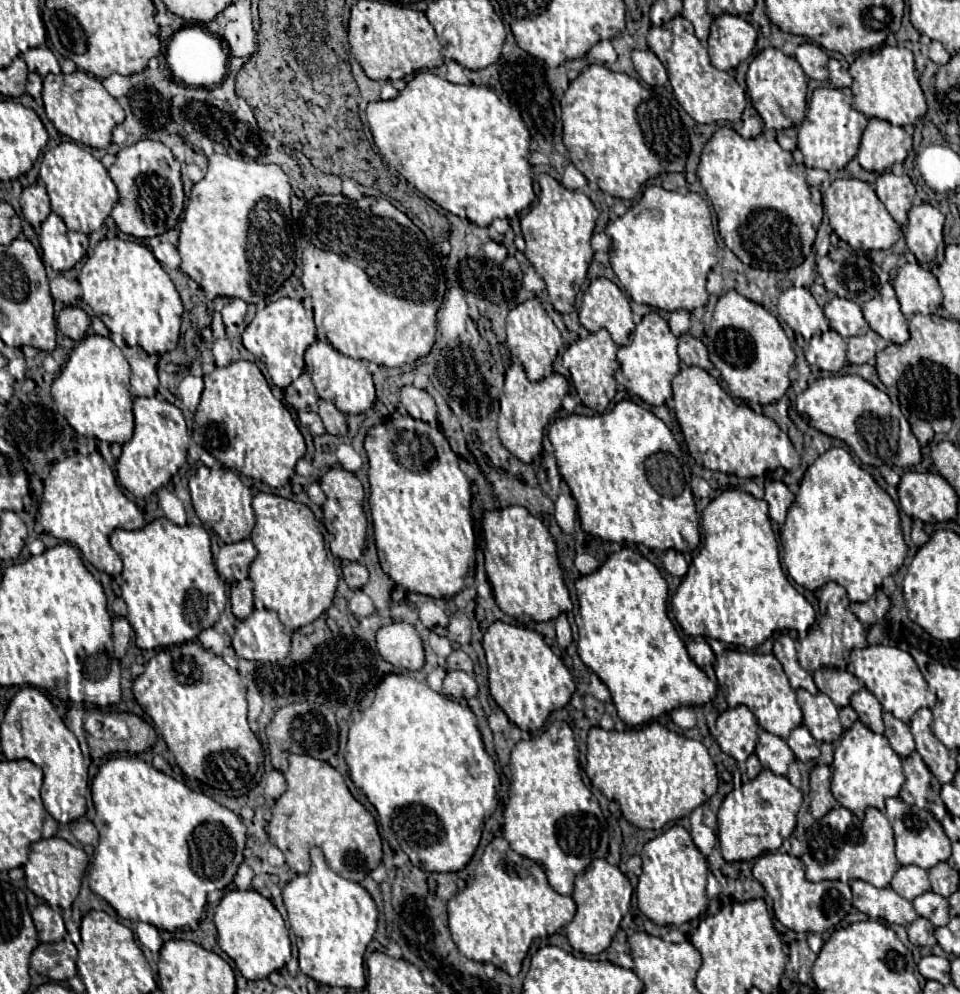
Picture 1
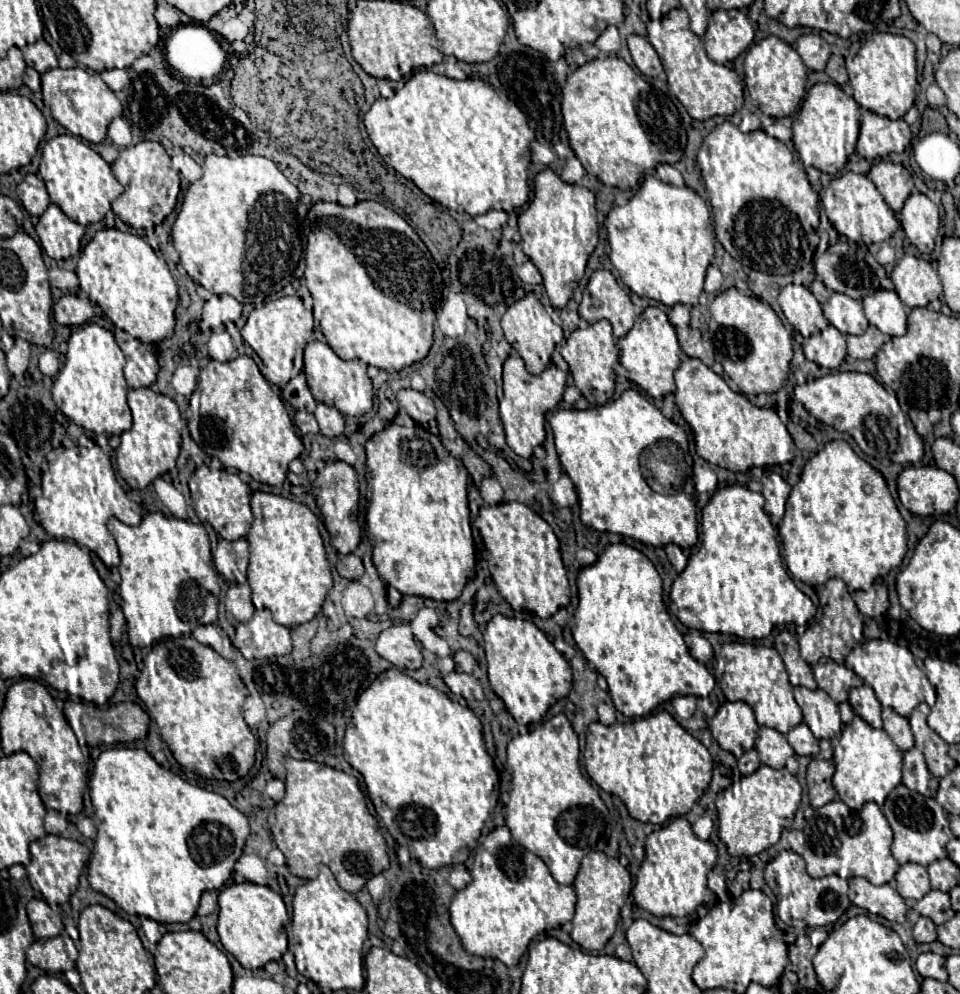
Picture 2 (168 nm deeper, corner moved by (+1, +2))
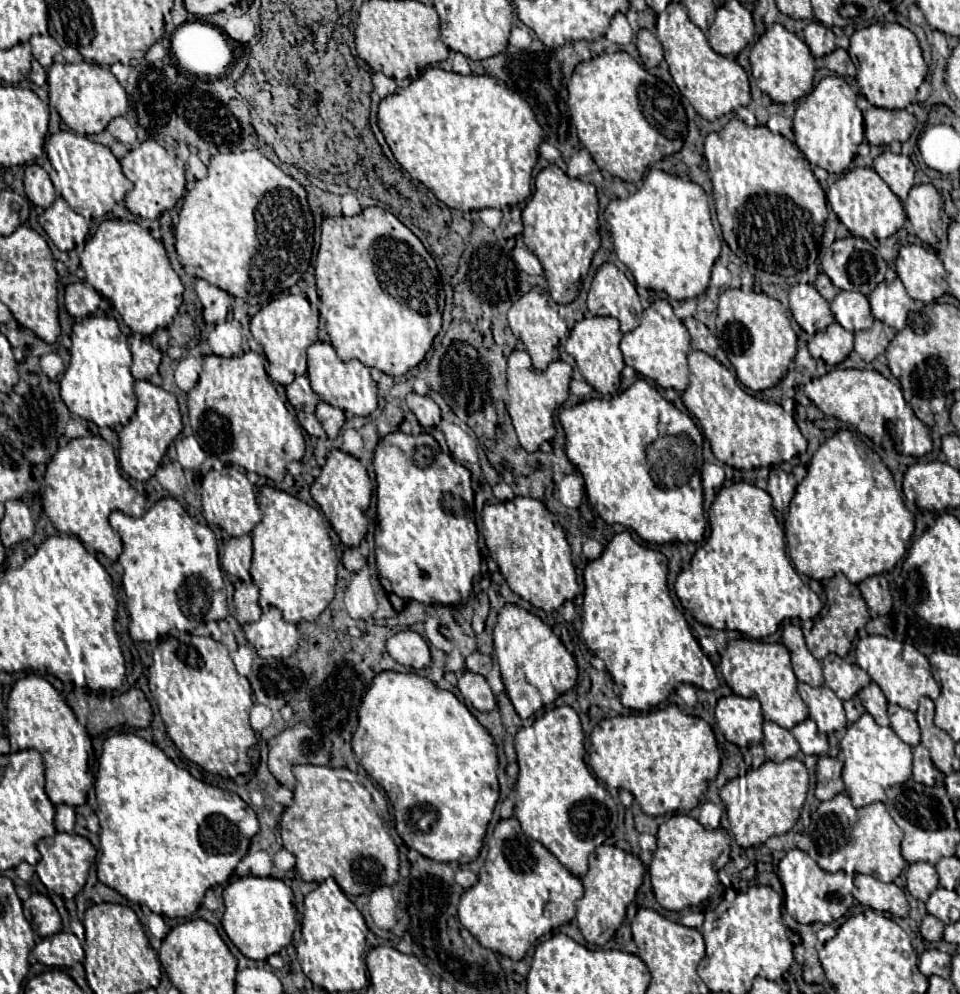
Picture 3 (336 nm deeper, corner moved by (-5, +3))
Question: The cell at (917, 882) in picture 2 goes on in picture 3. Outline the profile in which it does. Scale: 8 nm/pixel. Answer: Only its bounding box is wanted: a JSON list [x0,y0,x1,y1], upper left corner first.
[906,861,938,901]

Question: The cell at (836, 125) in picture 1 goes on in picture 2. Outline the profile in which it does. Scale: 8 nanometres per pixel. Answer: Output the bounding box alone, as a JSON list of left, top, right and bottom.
[792,82,860,174]

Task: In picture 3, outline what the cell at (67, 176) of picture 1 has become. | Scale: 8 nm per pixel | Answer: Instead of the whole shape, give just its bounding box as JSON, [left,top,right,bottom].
[46,131,132,219]

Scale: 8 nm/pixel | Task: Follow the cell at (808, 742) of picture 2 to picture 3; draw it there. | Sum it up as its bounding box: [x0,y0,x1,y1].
[792,719,828,755]

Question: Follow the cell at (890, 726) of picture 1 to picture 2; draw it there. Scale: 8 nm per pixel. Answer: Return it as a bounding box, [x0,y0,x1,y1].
[882,708,914,752]

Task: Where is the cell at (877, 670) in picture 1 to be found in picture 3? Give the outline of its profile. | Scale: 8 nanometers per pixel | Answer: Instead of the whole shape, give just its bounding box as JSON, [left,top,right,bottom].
[856,635,940,713]

